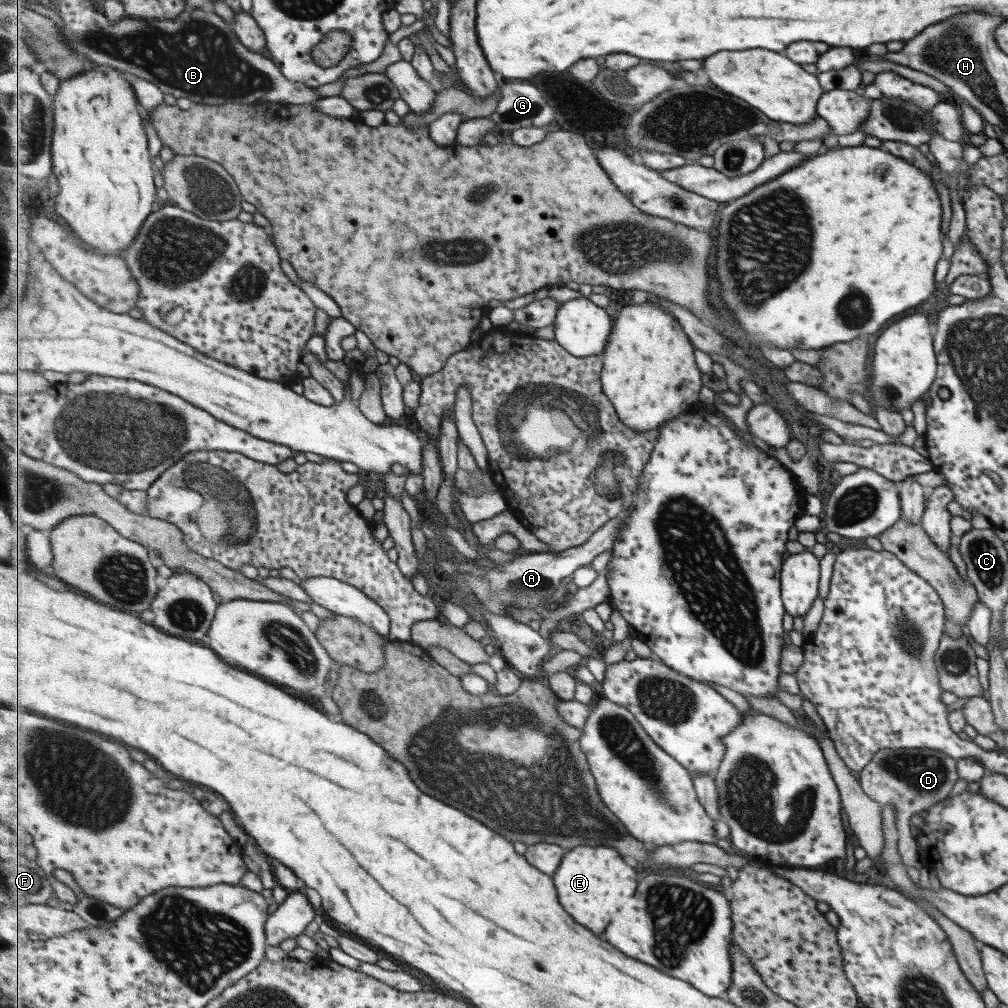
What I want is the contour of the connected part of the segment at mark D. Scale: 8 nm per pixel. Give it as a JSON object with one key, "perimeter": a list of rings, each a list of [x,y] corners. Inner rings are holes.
{"perimeter":[[[927,748],[881,749],[871,757],[869,763],[856,774],[858,784],[868,798],[875,802],[893,805],[897,829],[897,852],[907,867],[919,870],[922,863],[916,851],[916,842],[911,835],[909,819],[914,814],[927,810],[928,806],[948,796],[957,778],[956,761],[939,750]]]}

